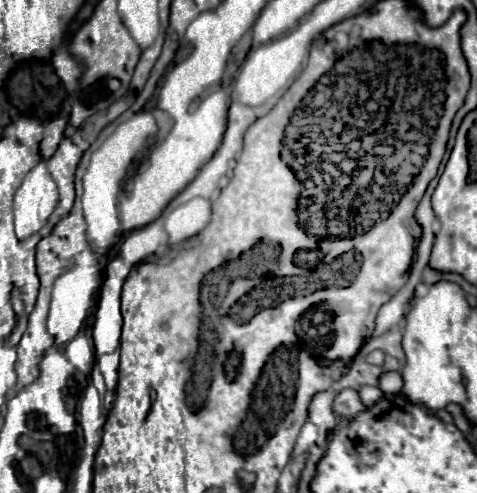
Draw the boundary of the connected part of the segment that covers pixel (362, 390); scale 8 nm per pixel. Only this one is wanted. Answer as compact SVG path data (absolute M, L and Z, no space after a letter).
M359 386L357 392L361 402L367 402L367 406L373 406L383 396L383 392L377 386Z

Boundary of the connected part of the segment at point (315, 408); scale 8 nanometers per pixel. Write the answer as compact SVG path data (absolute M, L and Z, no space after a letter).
M323 390L311 398L309 410L307 410L307 420L313 422L319 428L319 436L315 440L317 446L326 446L327 430L333 430L337 424L336 415L332 411L332 403L335 395L331 390Z

